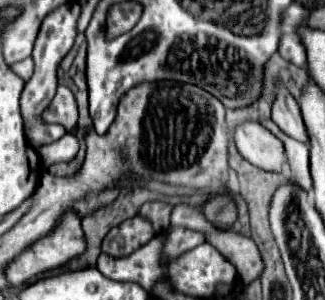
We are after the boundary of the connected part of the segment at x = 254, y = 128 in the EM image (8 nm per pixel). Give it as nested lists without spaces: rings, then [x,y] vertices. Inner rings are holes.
[[[241,122],[233,132],[233,140],[239,154],[251,164],[271,172],[283,170],[285,150],[281,140],[277,140],[259,122]]]

